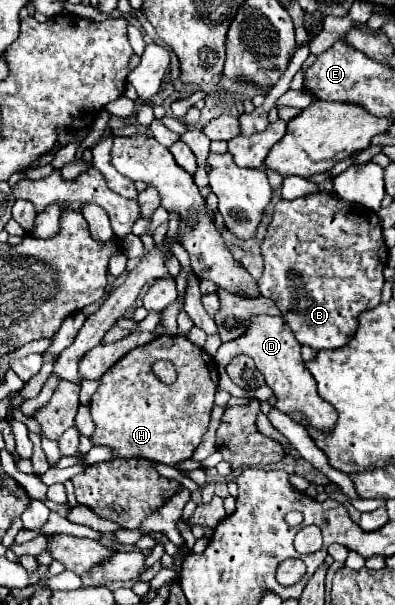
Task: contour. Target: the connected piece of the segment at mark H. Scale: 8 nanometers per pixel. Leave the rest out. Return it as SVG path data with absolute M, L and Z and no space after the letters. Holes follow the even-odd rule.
M157 336L149 344L127 352L99 380L99 388L89 404L93 422L97 426L97 432L91 436L91 440L93 444L105 444L113 448L113 452L119 458L145 458L145 460L155 460L161 464L175 466L177 462L191 458L203 434L207 432L217 386L219 386L219 372L213 356L197 348L187 336ZM157 360L169 360L175 364L177 380L173 384L165 384L153 374L151 366Z

